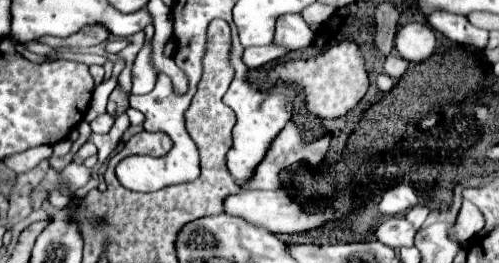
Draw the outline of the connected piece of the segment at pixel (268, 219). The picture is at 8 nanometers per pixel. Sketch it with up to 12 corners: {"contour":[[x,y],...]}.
{"contour":[[241,189],[227,215],[271,233],[301,233],[333,219],[305,211],[287,191]]}

